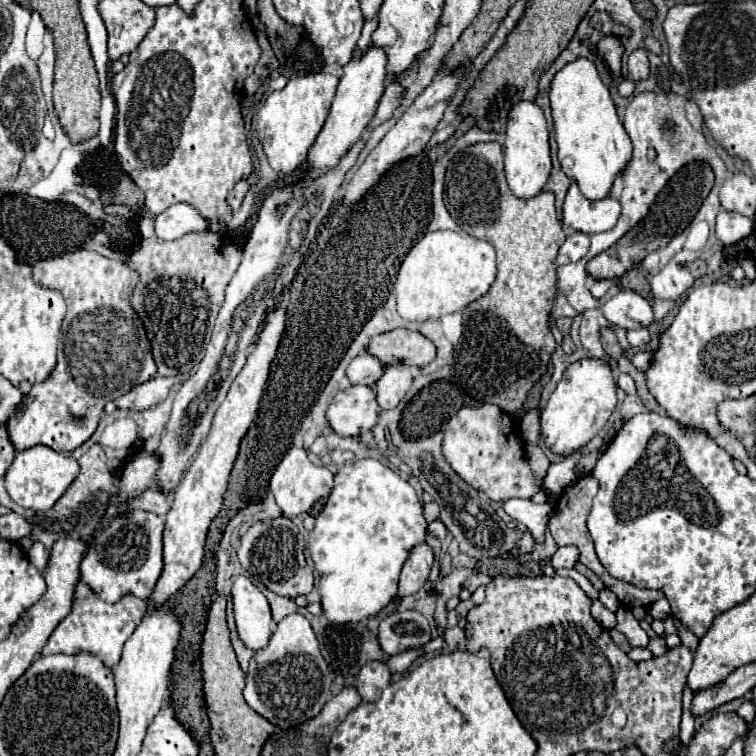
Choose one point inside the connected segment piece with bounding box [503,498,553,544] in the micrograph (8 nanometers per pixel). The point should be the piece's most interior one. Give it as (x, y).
(534, 516)

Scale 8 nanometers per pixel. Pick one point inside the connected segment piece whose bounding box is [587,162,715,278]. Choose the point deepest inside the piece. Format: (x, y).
(679, 201)

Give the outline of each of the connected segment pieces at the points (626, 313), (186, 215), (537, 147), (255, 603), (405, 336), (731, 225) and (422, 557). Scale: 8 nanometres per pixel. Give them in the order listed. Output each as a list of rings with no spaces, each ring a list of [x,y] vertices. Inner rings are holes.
[[[621,290],[611,300],[603,304],[605,318],[621,328],[641,328],[653,322],[653,308],[651,304],[633,290]]]
[[[173,204],[159,216],[155,216],[155,232],[163,240],[177,240],[185,236],[187,232],[199,232],[207,230],[205,218],[199,216],[199,212],[187,204]]]
[[[519,102],[507,120],[505,134],[505,178],[517,198],[533,198],[543,192],[551,176],[551,148],[543,110],[535,102]]]
[[[245,576],[233,582],[233,612],[237,632],[251,650],[261,650],[271,638],[271,612],[267,598]]]
[[[405,328],[377,334],[369,342],[367,352],[377,356],[385,366],[403,362],[403,364],[419,366],[419,368],[431,364],[437,356],[437,348],[429,338]]]
[[[719,212],[717,214],[717,224],[715,224],[715,236],[723,242],[723,244],[735,244],[739,240],[743,240],[745,236],[749,236],[753,230],[753,222],[741,214],[735,212]]]
[[[427,542],[417,544],[411,550],[411,554],[403,566],[397,596],[403,598],[403,596],[409,596],[409,594],[415,594],[417,590],[421,590],[429,578],[431,566],[433,566],[433,548]]]

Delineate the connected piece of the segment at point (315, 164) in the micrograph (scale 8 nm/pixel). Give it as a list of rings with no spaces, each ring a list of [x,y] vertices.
[[[369,44],[369,48],[359,58],[351,58],[351,62],[343,66],[343,76],[339,80],[327,122],[319,132],[313,148],[309,150],[305,176],[317,178],[323,172],[335,168],[339,158],[349,150],[349,146],[359,138],[363,138],[367,124],[377,110],[377,102],[385,90],[385,84],[387,84],[387,54],[383,48],[377,48],[375,44]]]

